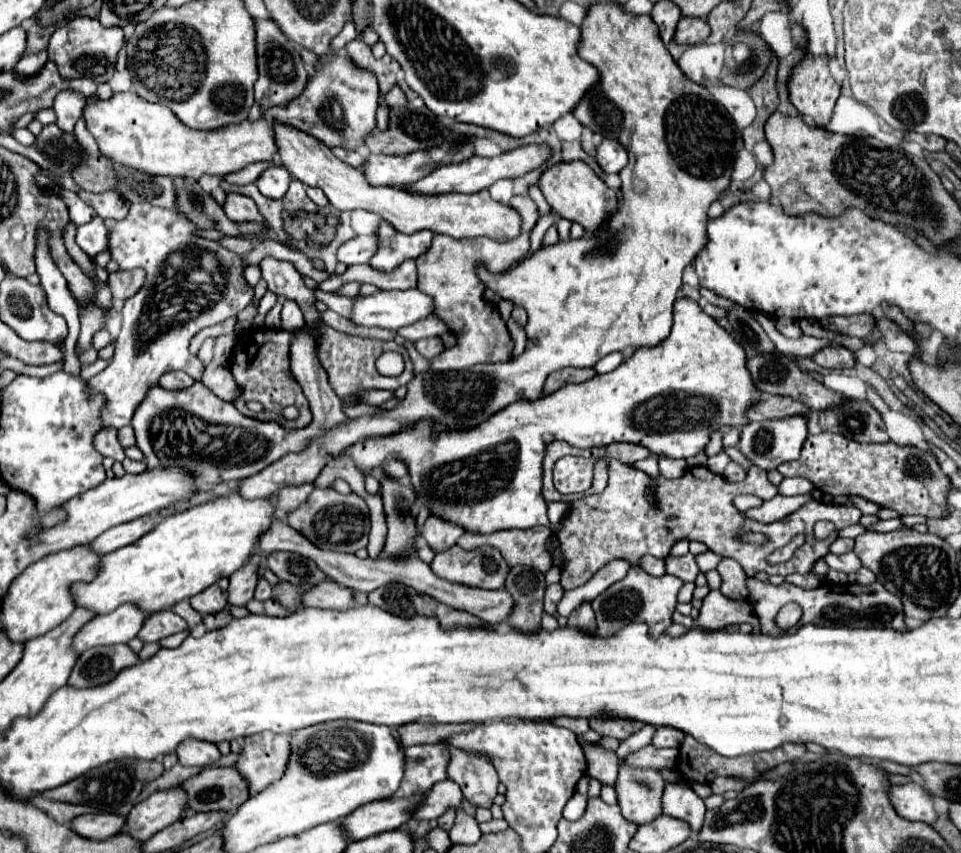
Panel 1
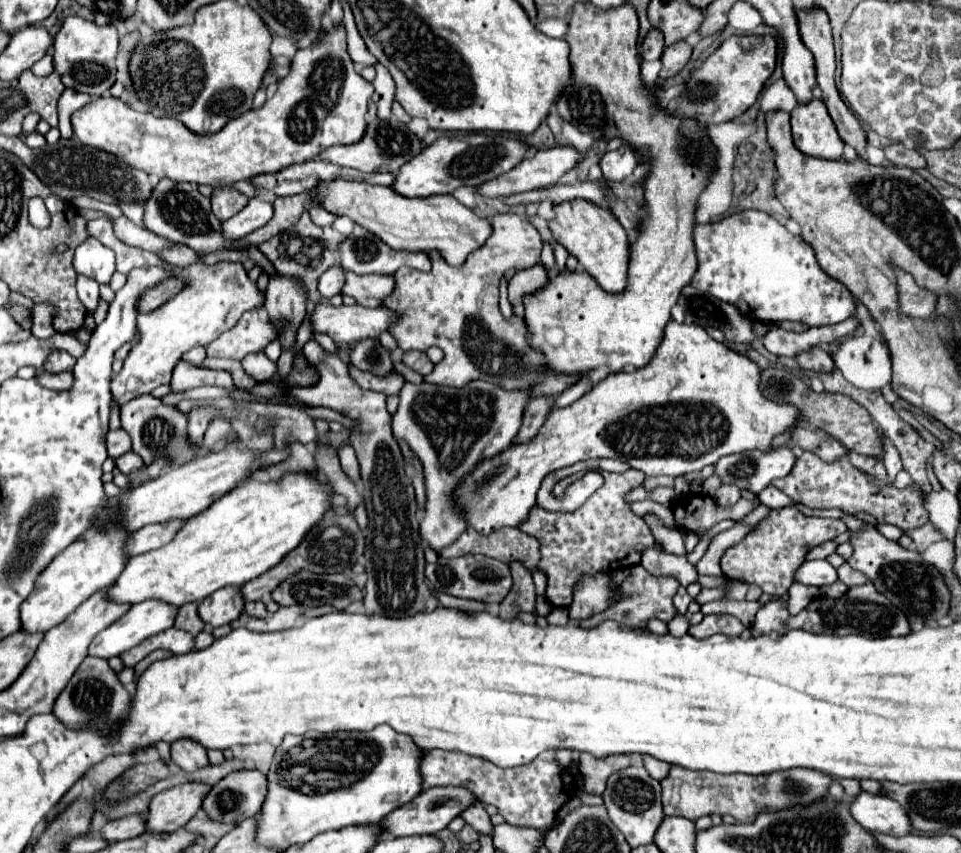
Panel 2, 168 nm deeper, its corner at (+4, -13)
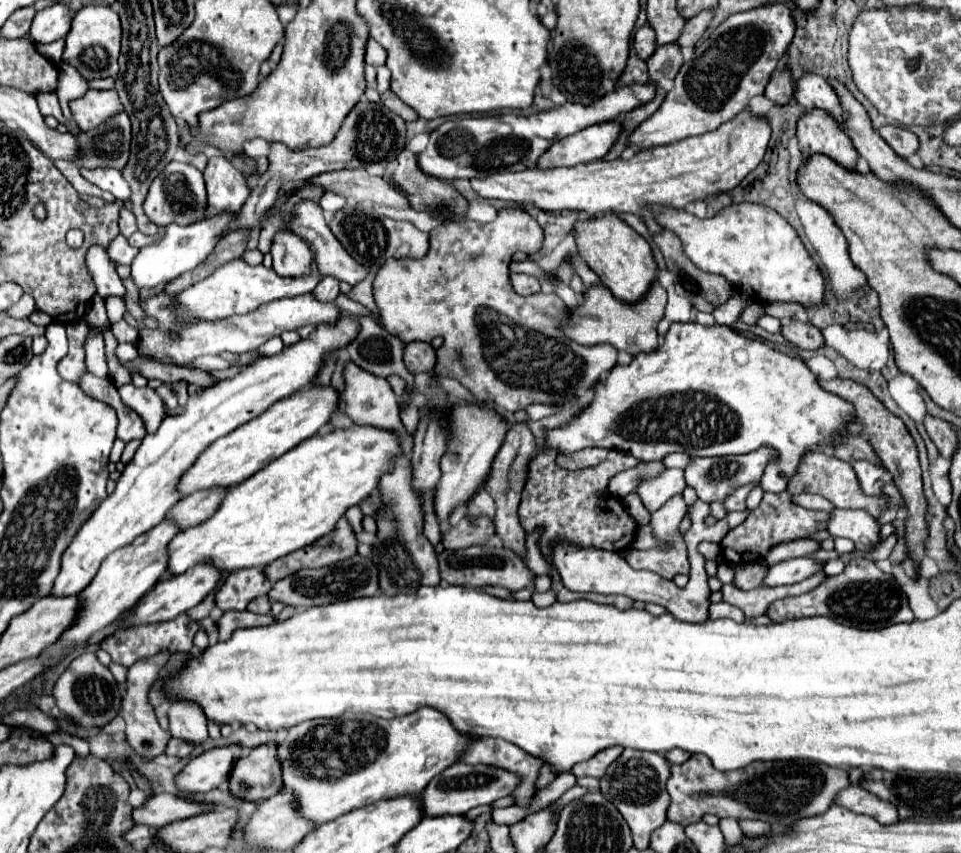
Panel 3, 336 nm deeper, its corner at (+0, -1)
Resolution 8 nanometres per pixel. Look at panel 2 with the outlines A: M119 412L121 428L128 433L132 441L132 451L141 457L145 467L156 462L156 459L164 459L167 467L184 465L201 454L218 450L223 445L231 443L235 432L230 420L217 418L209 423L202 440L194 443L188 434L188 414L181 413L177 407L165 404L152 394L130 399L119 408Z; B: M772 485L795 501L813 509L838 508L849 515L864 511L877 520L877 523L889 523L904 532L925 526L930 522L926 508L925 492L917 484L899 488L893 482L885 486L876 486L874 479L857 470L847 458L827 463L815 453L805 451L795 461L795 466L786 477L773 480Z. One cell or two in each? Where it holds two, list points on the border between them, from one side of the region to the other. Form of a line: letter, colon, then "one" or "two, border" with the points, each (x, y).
A: one
B: one

